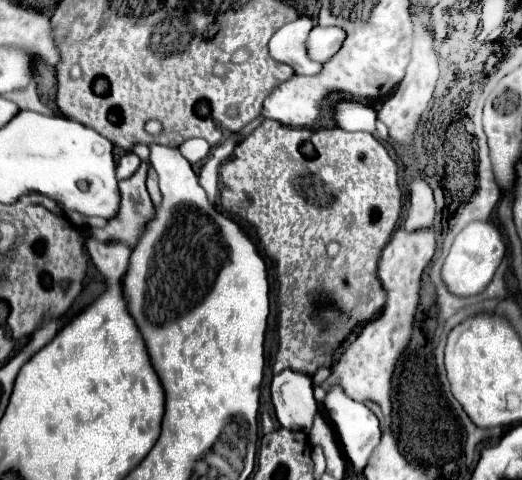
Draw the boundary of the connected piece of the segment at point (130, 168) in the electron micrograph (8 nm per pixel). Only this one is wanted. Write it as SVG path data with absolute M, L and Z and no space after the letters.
M128 152L126 156L122 156L122 160L118 162L118 178L124 180L128 176L132 176L140 166L140 158L134 152Z

